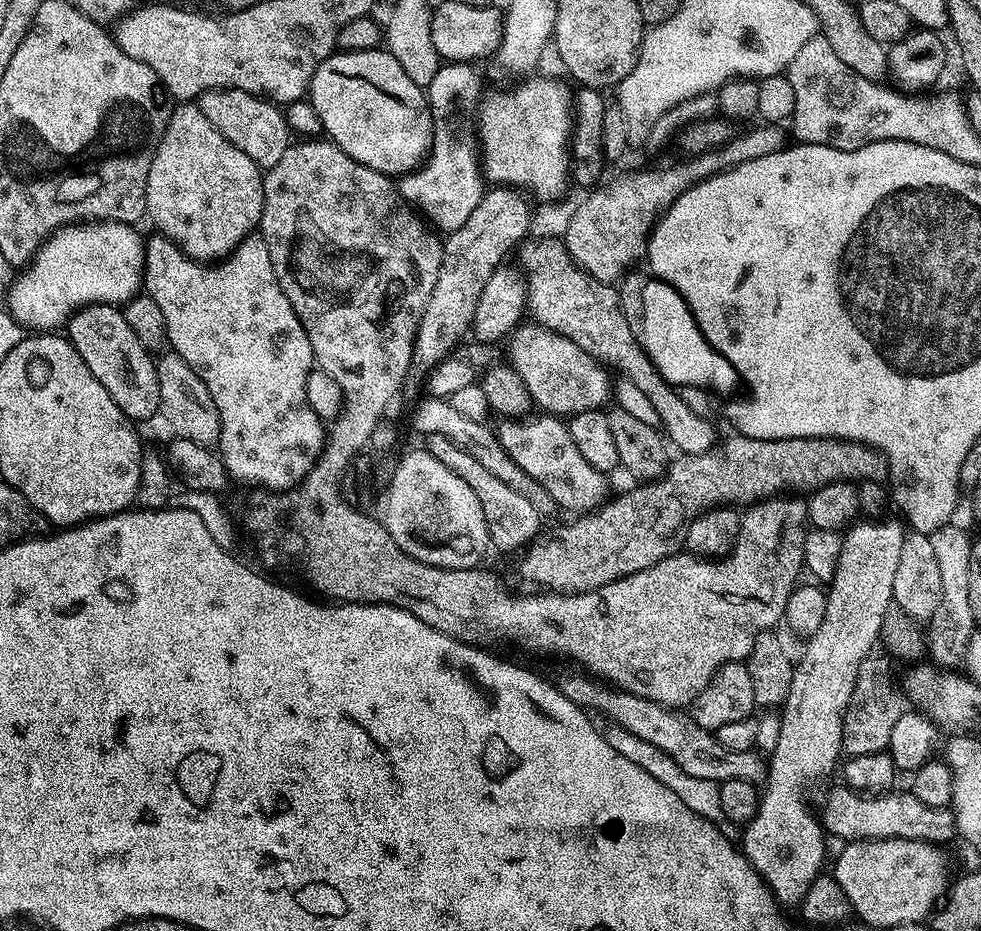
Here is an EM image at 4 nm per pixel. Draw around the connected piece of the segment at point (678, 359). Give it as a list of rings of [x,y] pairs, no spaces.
[[[648,280],[640,292],[638,335],[644,352],[650,358],[650,362],[654,362],[658,374],[662,374],[667,384],[679,386],[681,389],[709,388],[712,392],[734,391],[736,384],[738,385],[734,366],[730,366],[730,362],[721,352],[708,345],[682,294],[678,294],[678,290],[674,290],[674,286],[670,286],[665,280]]]

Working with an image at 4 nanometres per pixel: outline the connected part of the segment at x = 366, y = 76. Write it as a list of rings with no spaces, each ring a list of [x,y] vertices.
[[[383,47],[361,52],[337,51],[327,56],[318,66],[312,79],[310,99],[318,110],[320,127],[327,139],[336,144],[350,158],[378,170],[386,176],[399,178],[416,171],[424,163],[432,146],[432,109],[428,106],[425,89],[414,84],[413,79],[402,70],[398,59]]]

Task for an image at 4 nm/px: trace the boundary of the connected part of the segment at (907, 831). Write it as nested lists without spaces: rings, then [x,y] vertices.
[[[839,786],[824,800],[824,809],[818,812],[818,819],[829,837],[837,836],[840,842],[854,840],[885,840],[906,838],[926,840],[932,844],[943,843],[957,835],[956,815],[951,807],[926,806],[914,798],[910,790],[893,790],[879,794],[853,792],[847,786]]]

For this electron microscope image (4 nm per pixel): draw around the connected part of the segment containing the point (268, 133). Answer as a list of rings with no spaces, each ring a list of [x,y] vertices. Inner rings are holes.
[[[215,88],[197,96],[194,103],[202,110],[202,114],[206,114],[210,126],[214,126],[214,130],[218,130],[226,142],[238,146],[238,150],[242,150],[242,154],[246,154],[246,158],[253,160],[261,170],[272,168],[274,162],[286,154],[290,129],[283,111],[273,101],[246,90]]]

